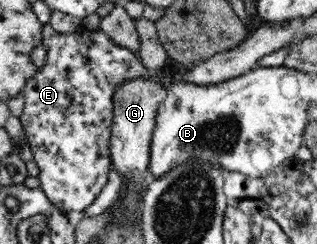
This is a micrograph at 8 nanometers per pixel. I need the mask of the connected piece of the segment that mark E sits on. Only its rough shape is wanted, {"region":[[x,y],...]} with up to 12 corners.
{"region":[[44,24],[20,114],[40,188],[81,211],[115,175],[113,98],[154,81],[101,29]]}

